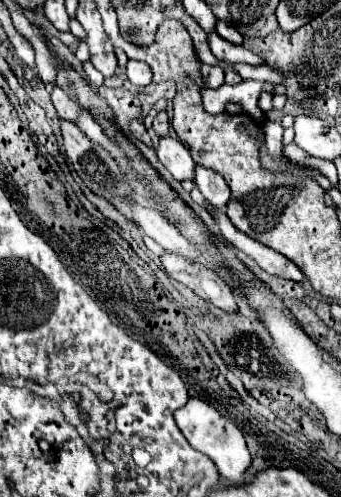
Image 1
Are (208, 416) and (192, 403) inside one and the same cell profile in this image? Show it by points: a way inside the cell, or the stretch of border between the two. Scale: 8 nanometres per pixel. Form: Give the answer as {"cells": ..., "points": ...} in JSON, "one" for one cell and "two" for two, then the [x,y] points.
{"cells":"one","points":[[199,412]]}

